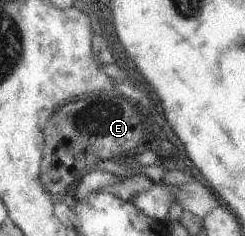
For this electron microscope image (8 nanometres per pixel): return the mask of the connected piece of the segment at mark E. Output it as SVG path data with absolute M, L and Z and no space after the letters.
M92 92L60 105L44 123L39 162L39 181L51 197L69 197L80 178L100 165L100 161L120 160L133 155L142 137L142 119L132 101L114 92Z

